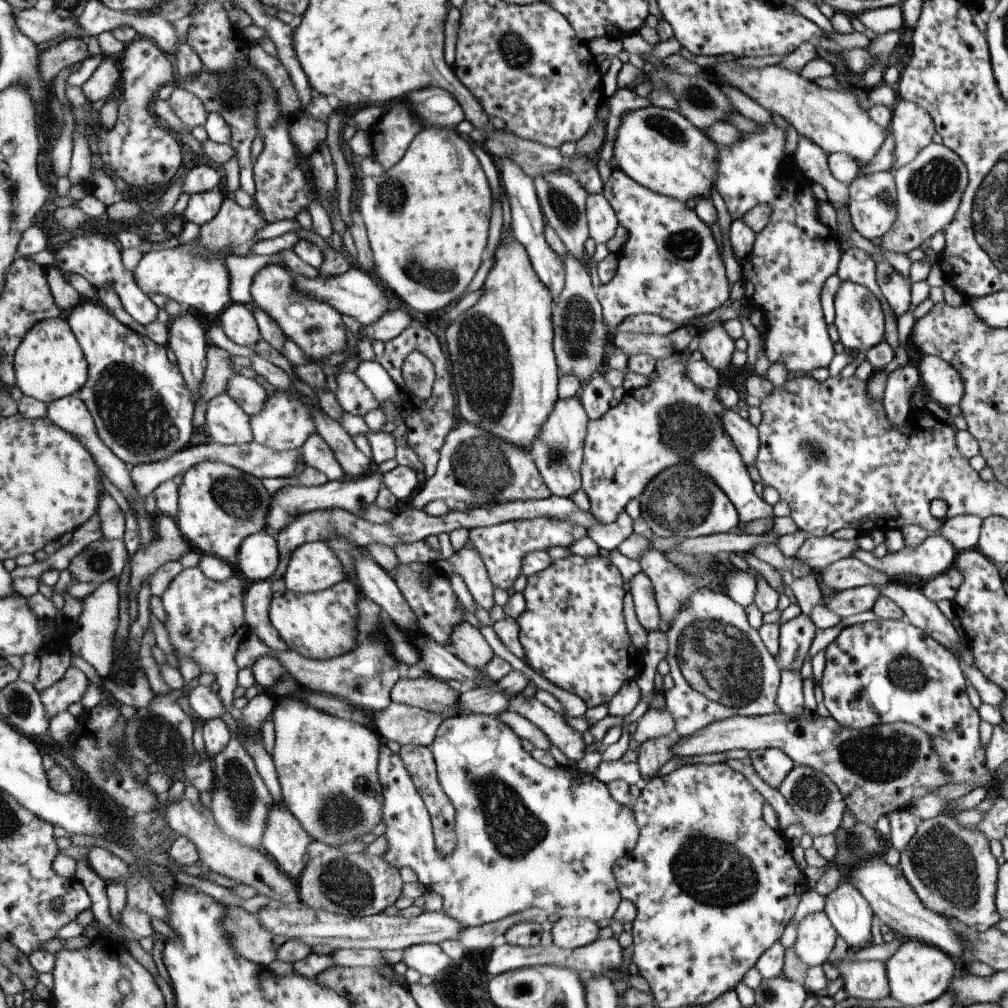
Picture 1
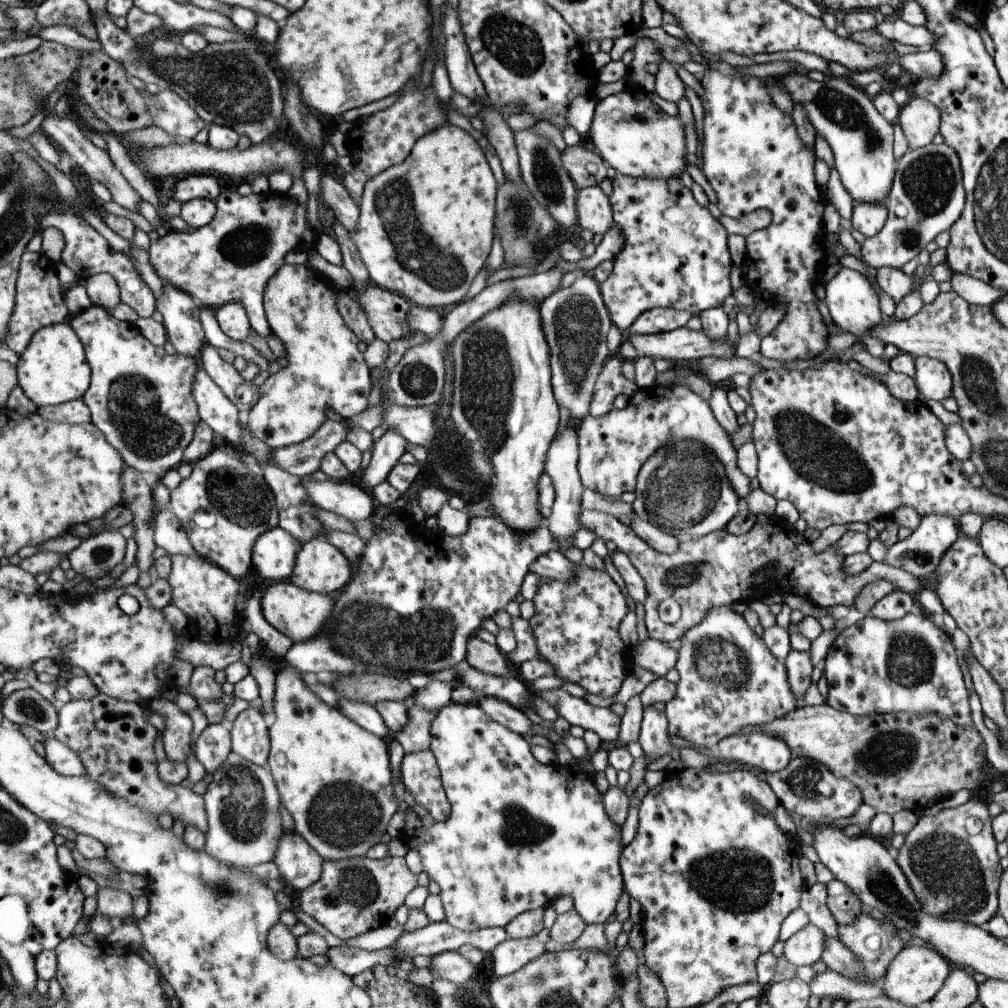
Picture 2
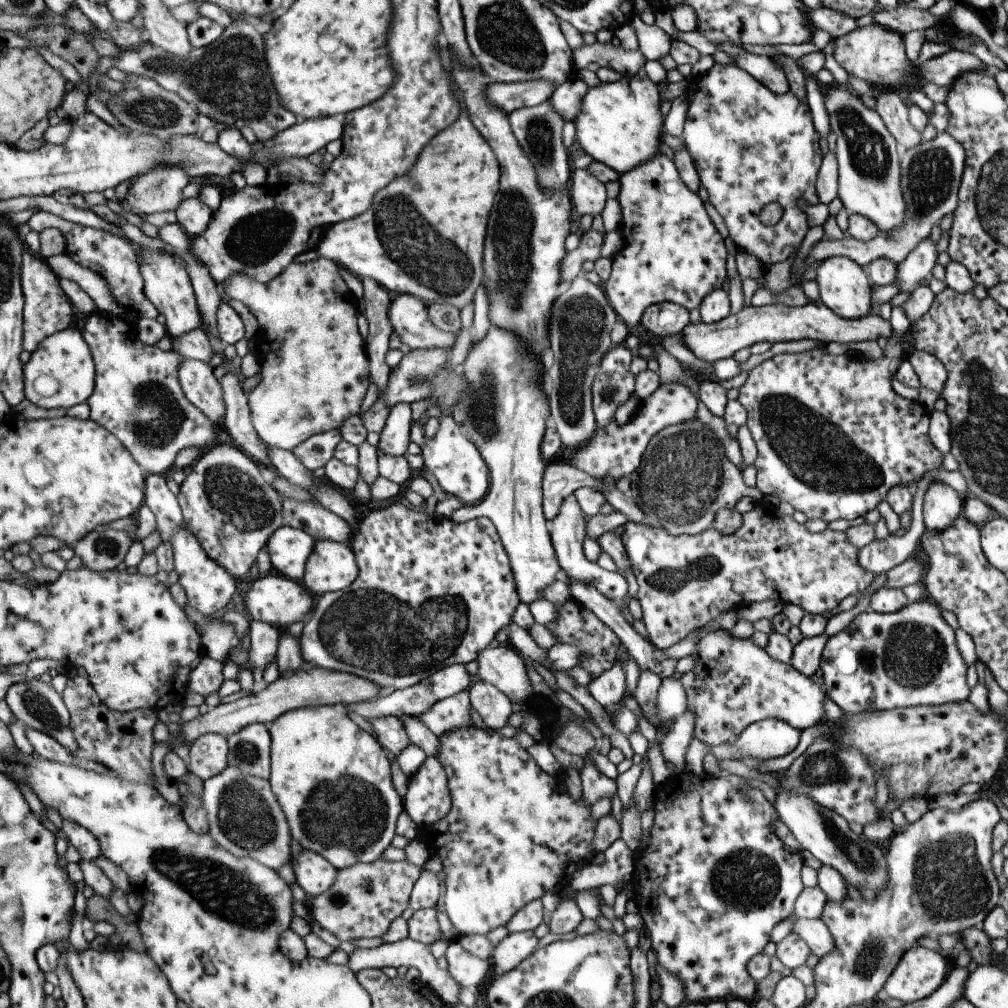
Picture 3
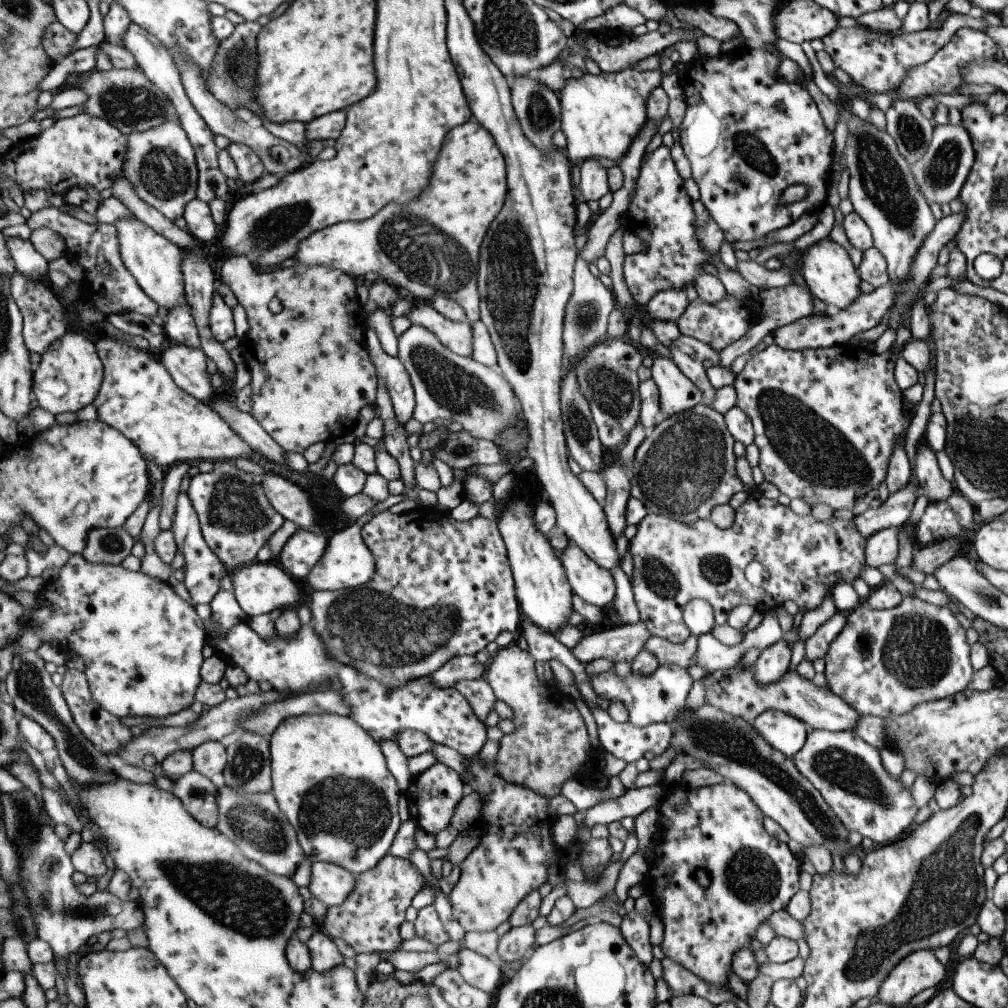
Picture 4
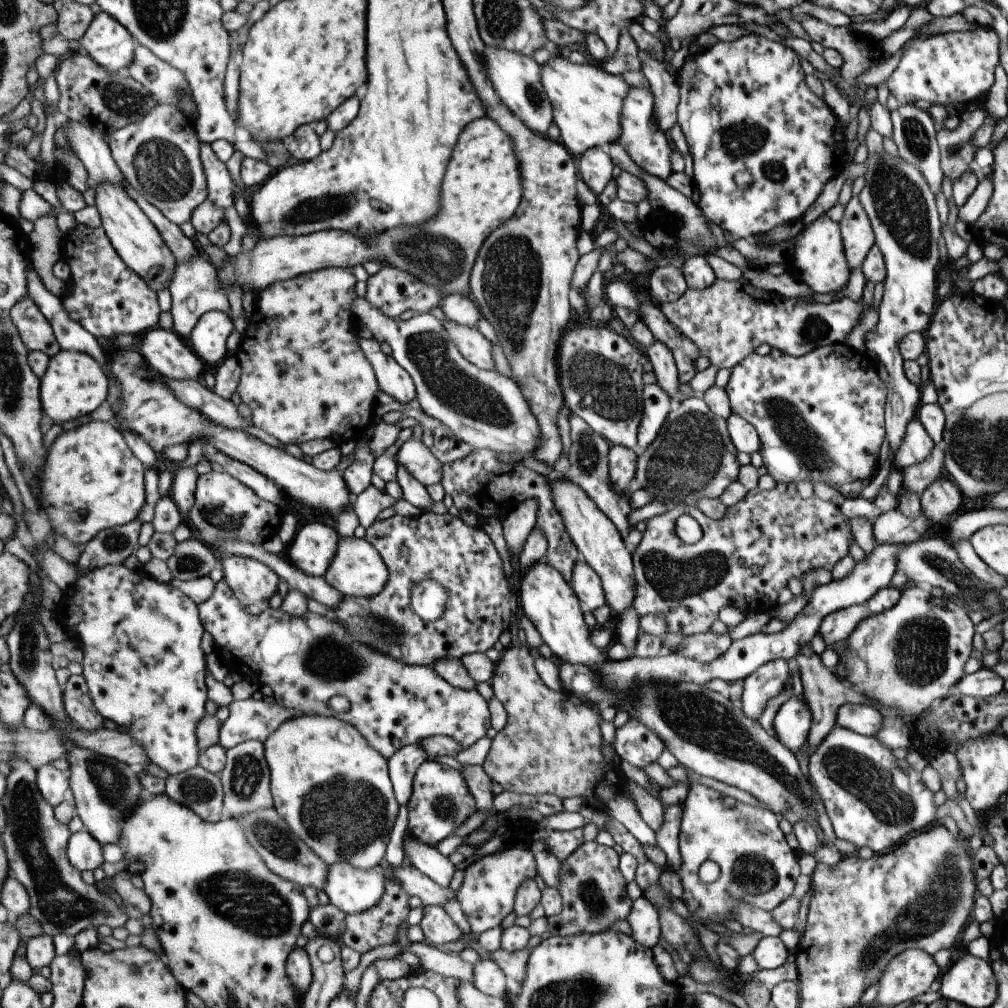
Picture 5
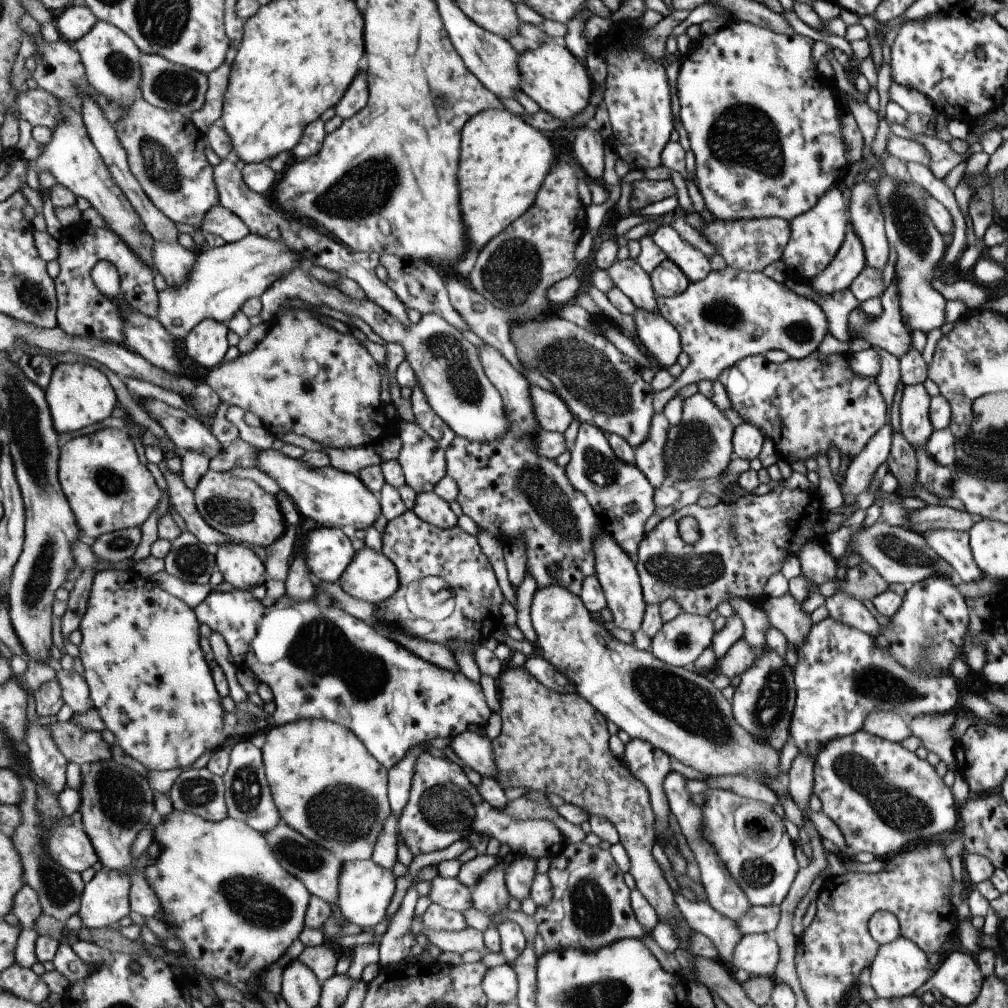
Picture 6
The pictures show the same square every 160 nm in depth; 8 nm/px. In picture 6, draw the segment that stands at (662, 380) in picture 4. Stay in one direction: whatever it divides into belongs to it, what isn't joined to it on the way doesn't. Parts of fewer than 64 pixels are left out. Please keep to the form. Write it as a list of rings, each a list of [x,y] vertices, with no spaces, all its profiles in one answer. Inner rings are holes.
[[[637,308],[632,318],[639,342],[655,358],[655,362],[666,369],[675,364],[680,352],[680,340],[671,323],[659,314]]]

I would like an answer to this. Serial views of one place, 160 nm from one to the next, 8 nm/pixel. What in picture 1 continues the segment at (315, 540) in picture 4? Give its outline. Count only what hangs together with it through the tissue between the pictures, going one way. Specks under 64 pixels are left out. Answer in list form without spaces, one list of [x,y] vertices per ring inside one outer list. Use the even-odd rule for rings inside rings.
[[[265,531],[249,535],[239,549],[238,563],[234,567],[241,577],[253,582],[267,580],[274,575],[281,560],[278,541]]]

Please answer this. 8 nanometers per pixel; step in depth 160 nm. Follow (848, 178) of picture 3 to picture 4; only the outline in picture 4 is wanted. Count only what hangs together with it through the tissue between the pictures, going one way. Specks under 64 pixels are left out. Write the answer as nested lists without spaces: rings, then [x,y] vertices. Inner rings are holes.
[[[852,113],[847,116],[847,138],[843,150],[845,167],[849,172],[849,185],[847,198],[851,202],[855,214],[865,222],[872,237],[872,247],[881,254],[886,264],[887,280],[891,284],[903,284],[907,272],[911,270],[911,260],[919,252],[917,248],[921,242],[933,232],[937,221],[934,220],[929,204],[925,202],[923,194],[917,190],[913,174],[911,174],[909,164],[899,155],[893,140],[883,130],[877,130],[870,122],[863,122]]]

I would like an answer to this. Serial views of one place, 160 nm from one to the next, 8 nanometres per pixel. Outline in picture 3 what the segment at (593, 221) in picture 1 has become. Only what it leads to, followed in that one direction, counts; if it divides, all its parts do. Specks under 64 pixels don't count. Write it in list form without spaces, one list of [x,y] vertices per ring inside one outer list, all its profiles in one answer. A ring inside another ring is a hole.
[[[585,168],[573,169],[569,192],[574,208],[581,217],[585,214],[592,217],[602,214],[607,196],[603,190],[603,183],[591,172],[587,172]]]

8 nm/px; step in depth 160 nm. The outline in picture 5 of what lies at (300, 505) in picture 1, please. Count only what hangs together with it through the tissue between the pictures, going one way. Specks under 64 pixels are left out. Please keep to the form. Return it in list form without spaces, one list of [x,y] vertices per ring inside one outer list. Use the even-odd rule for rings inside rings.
[[[360,338],[360,344],[367,358],[374,365],[381,390],[400,404],[409,404],[417,398],[417,389],[413,377],[401,366],[393,354],[387,355],[380,347],[378,340]]]

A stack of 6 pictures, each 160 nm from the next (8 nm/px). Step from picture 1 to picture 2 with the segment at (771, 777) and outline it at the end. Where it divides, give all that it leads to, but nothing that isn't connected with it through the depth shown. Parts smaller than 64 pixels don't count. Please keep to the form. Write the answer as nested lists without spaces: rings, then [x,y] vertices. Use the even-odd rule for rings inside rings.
[[[749,732],[724,737],[718,743],[716,752],[723,760],[737,760],[749,767],[759,768],[764,774],[785,768],[792,758],[787,744],[767,732]]]

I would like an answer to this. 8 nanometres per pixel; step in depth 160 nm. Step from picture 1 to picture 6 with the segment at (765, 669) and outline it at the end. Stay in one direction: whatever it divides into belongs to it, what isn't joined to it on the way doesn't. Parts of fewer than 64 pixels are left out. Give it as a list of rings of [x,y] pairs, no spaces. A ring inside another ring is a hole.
[[[873,711],[864,719],[860,728],[867,734],[879,737],[892,743],[900,743],[903,739],[909,738],[907,723],[897,714],[891,711]]]

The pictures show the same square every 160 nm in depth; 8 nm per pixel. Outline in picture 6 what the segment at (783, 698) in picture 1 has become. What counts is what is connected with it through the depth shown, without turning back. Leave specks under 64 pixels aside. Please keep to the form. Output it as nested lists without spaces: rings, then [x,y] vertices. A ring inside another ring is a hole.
[[[835,593],[825,598],[823,606],[827,609],[828,617],[835,622],[850,626],[870,636],[878,633],[880,626],[860,600]]]

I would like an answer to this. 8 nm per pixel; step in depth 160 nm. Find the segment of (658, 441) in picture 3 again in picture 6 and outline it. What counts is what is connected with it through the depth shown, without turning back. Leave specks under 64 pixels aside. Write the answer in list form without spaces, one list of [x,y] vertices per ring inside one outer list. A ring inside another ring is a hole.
[[[699,392],[685,397],[679,426],[668,427],[663,444],[662,458],[666,477],[675,482],[684,480],[701,484],[723,475],[732,458],[733,427],[711,399]]]

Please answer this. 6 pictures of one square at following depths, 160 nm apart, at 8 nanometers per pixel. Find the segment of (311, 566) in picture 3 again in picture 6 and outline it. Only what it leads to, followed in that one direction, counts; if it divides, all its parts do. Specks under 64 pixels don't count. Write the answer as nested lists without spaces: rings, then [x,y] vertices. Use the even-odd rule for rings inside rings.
[[[366,545],[357,551],[339,584],[351,596],[377,605],[396,594],[400,578],[398,568],[383,551]]]

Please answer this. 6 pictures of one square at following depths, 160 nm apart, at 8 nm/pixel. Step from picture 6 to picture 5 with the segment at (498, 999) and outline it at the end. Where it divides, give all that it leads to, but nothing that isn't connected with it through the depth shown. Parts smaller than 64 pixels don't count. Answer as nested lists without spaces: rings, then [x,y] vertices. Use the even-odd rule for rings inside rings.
[[[493,959],[474,964],[474,985],[482,994],[507,999],[507,975]]]

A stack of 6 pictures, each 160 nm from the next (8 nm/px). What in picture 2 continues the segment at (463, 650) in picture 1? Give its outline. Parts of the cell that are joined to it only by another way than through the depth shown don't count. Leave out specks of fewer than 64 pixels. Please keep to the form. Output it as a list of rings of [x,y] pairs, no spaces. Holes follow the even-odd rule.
[[[477,636],[469,640],[466,660],[473,668],[493,676],[513,676],[518,671],[496,644],[484,642]]]

